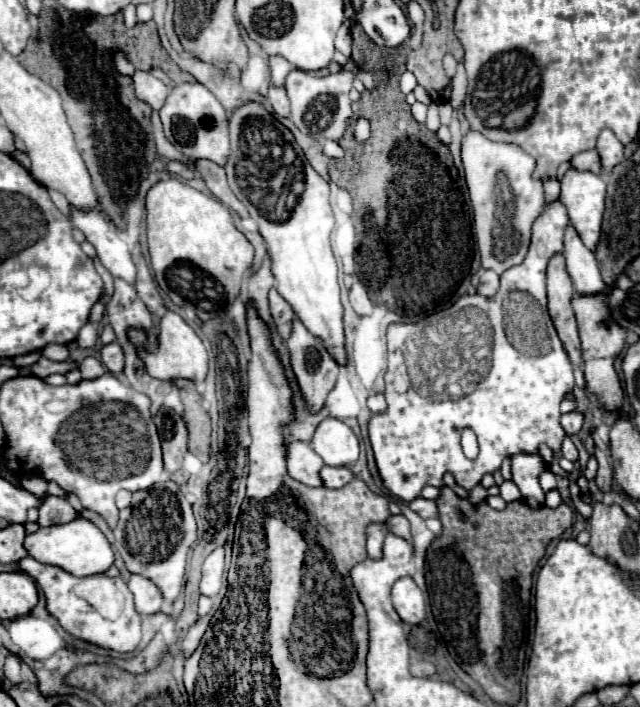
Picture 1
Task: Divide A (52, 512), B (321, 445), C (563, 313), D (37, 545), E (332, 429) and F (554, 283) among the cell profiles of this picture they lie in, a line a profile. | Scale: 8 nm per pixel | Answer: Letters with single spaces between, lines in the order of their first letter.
A
B E
C F
D

